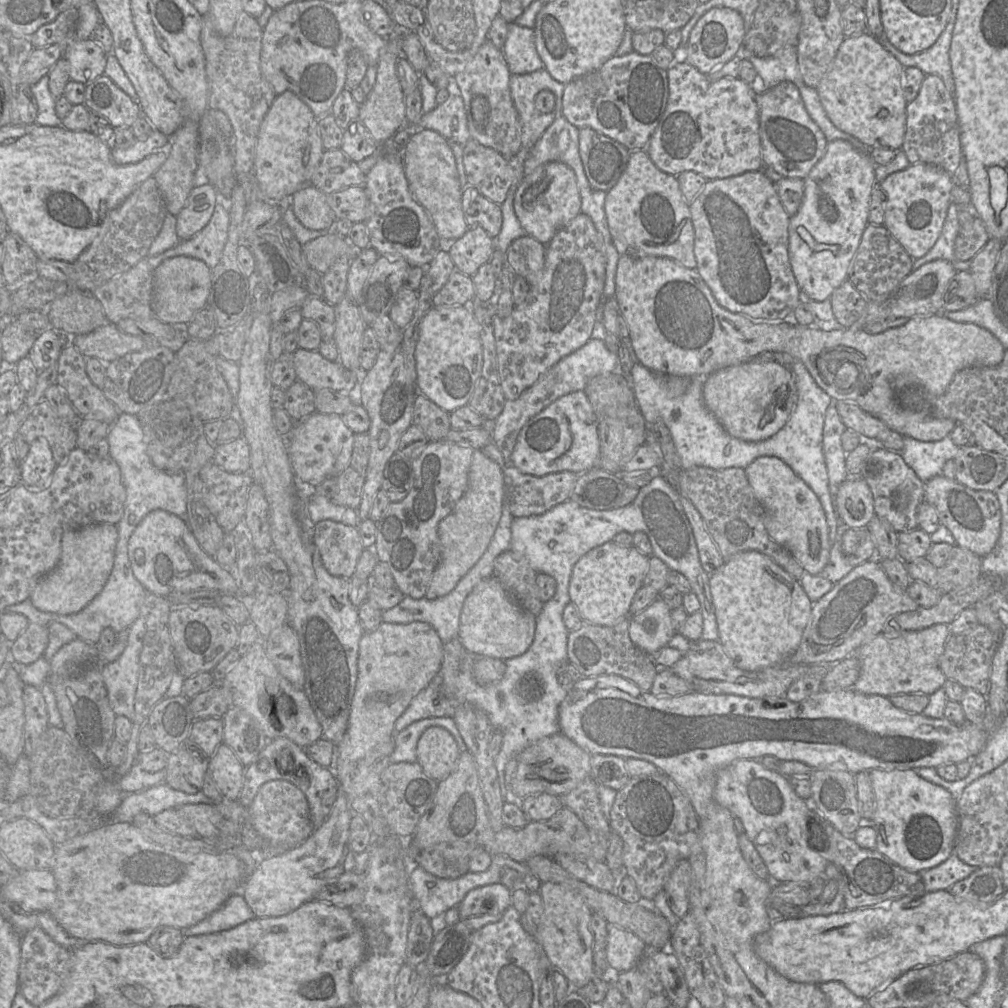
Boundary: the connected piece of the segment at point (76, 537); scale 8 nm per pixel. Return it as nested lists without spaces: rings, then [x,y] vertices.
[[[96,523],[71,529],[62,536],[62,552],[57,566],[40,577],[29,597],[44,612],[73,614],[86,607],[105,586],[114,564],[118,529],[115,524]]]

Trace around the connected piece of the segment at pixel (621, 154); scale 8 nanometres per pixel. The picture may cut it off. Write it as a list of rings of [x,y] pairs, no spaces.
[[[579,129],[579,154],[590,185],[607,192],[626,168],[630,151],[621,143],[592,129]]]

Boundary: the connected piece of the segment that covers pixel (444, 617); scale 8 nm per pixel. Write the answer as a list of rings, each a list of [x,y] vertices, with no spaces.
[[[504,499],[501,519],[497,525],[490,544],[488,545],[480,560],[458,582],[456,587],[447,595],[433,600],[429,600],[426,597],[421,599],[413,599],[411,597],[405,596],[405,598],[399,604],[389,610],[383,611],[382,622],[394,624],[409,624],[412,622],[428,623],[435,629],[443,644],[458,637],[460,615],[466,597],[483,579],[493,575],[493,565],[495,559],[502,552],[510,550],[512,520],[513,516],[510,513],[508,503]]]

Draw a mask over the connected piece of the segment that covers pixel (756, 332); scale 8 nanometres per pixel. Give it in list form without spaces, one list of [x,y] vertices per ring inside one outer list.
[[[621,255],[615,274],[615,300],[619,314],[627,323],[637,361],[655,373],[687,378],[706,377],[763,353],[787,353],[803,363],[816,384],[833,399],[832,403],[854,402],[889,429],[924,442],[945,438],[956,425],[952,419],[938,419],[929,413],[933,401],[944,394],[953,376],[964,368],[997,366],[1005,351],[989,330],[974,323],[950,320],[942,313],[915,316],[901,326],[878,334],[870,334],[860,327],[823,331],[795,321],[751,319],[721,307],[696,269],[688,269],[667,257]]]

